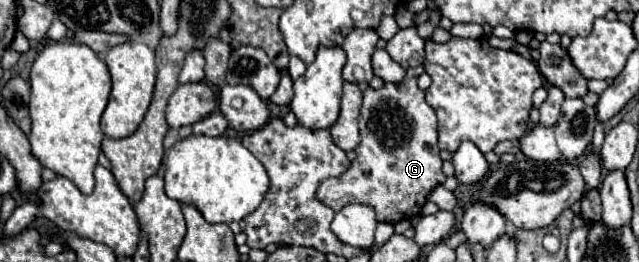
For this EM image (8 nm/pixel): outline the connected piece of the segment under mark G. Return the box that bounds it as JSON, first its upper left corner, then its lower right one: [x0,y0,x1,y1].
[315,65,445,223]

